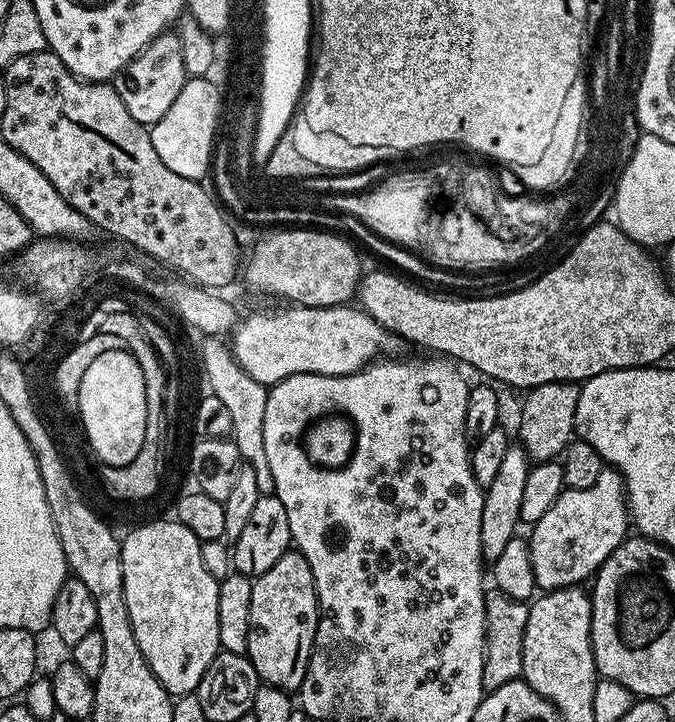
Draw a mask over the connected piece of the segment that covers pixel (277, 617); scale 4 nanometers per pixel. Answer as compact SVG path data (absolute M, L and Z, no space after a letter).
M295 550L284 552L266 574L252 580L246 655L267 687L280 688L289 694L300 689L308 669L320 614L314 574L302 553Z

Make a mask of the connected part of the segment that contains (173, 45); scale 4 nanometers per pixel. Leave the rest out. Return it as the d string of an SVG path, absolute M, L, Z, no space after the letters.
M166 30L158 38L150 41L141 52L137 54L122 75L115 81L114 87L130 110L133 118L138 118L146 126L151 126L170 110L174 98L178 98L178 90L182 90L185 80L189 79L186 65L183 61L182 42L175 31Z

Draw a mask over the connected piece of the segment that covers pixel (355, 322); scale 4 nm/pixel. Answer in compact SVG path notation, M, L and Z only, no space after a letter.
M339 304L333 308L301 308L299 306L280 306L277 312L256 312L253 316L248 316L239 321L236 327L230 333L230 347L234 358L242 366L242 370L246 370L246 374L250 374L250 378L254 378L254 382L265 386L271 386L282 382L286 378L290 378L294 374L322 374L323 376L345 376L346 374L354 374L361 372L362 369L367 368L369 364L381 359L392 358L397 355L396 352L402 347L400 337L396 336L386 326L382 326L375 320L369 312L365 312L359 306L349 306L348 304Z

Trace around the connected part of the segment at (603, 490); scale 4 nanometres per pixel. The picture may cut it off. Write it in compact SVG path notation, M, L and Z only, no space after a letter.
M606 466L602 474L598 474L598 482L594 482L594 486L586 486L586 490L565 488L550 510L546 510L546 514L531 525L530 532L532 536L529 535L527 541L537 589L555 590L583 585L587 576L588 579L595 577L602 562L606 562L606 558L610 558L610 554L614 554L616 547L629 535L630 517L624 495L624 477L615 468Z

